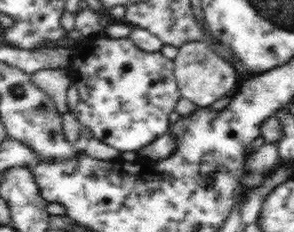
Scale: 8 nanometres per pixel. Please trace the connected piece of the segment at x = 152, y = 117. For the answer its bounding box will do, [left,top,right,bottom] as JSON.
[71,38,181,153]

